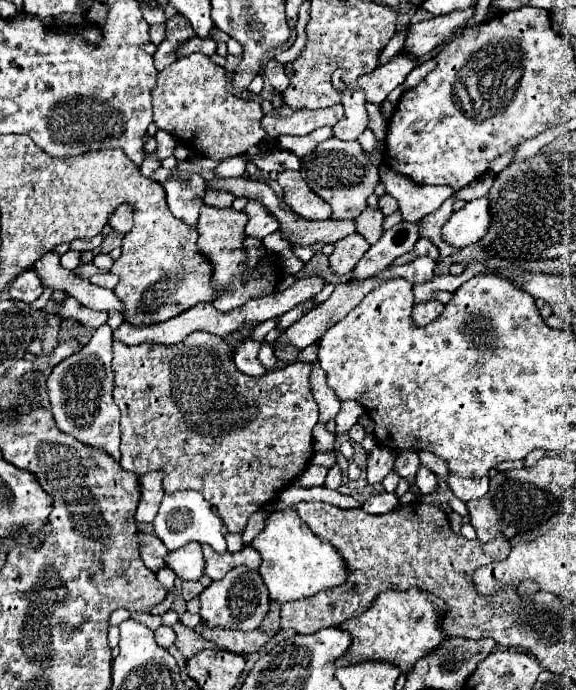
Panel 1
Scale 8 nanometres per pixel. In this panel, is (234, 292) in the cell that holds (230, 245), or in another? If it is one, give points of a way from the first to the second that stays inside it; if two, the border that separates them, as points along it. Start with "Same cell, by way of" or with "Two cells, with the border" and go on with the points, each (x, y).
Same cell, by way of (217, 245), (217, 257)

